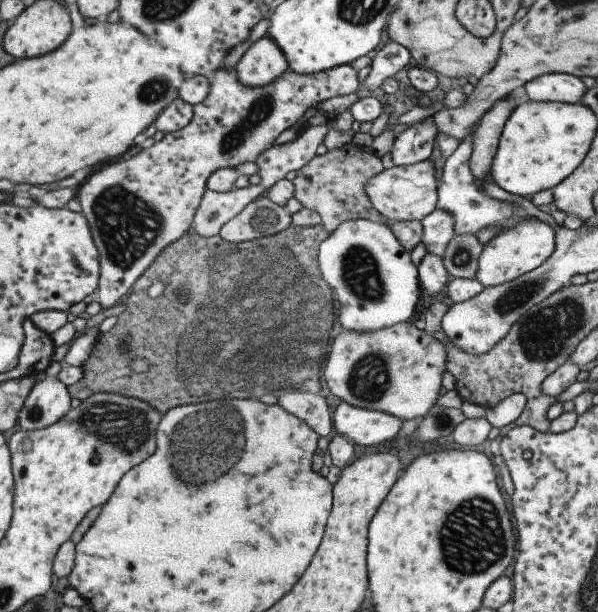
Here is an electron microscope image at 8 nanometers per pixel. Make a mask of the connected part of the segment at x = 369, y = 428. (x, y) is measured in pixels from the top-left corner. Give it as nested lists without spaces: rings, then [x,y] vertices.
[[[345,401],[338,404],[330,418],[339,435],[359,446],[375,446],[393,439],[403,424],[391,414],[354,407]]]

